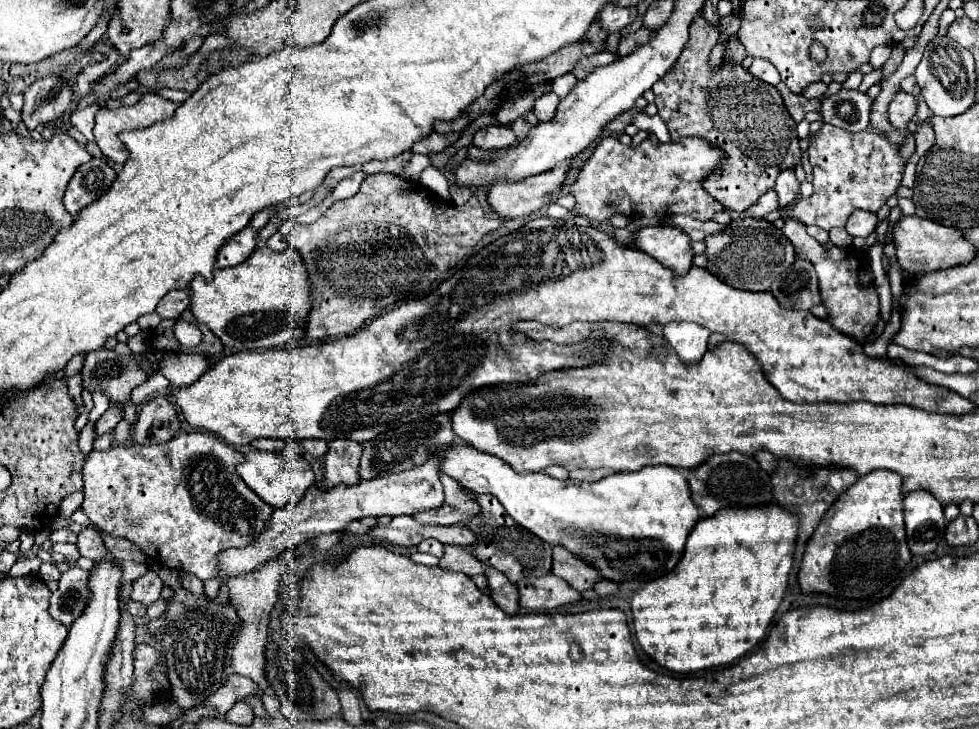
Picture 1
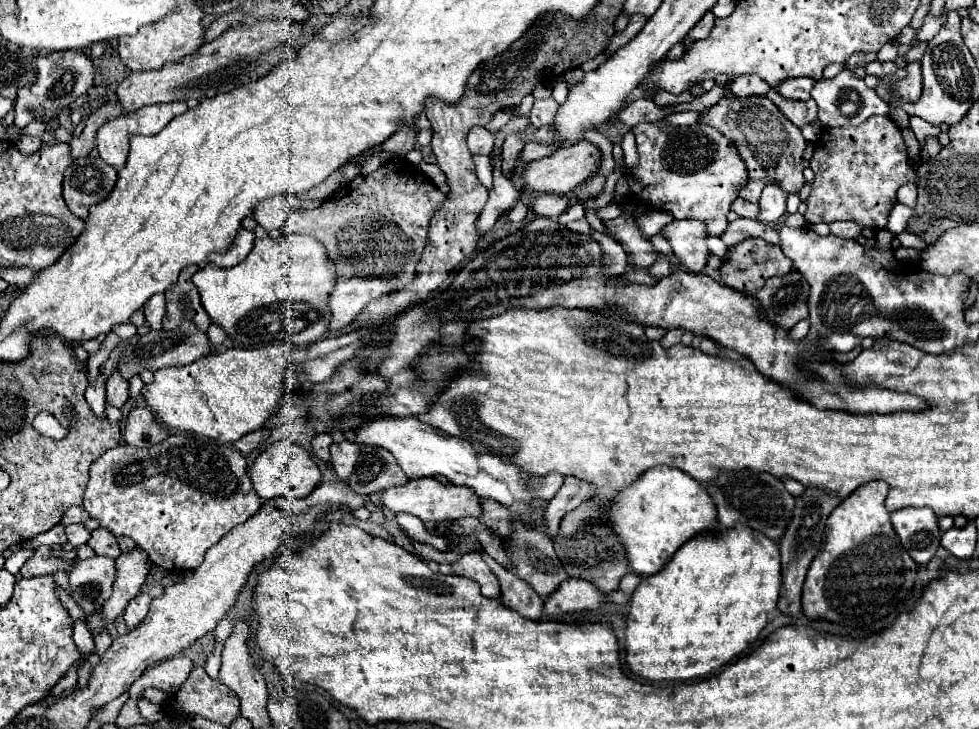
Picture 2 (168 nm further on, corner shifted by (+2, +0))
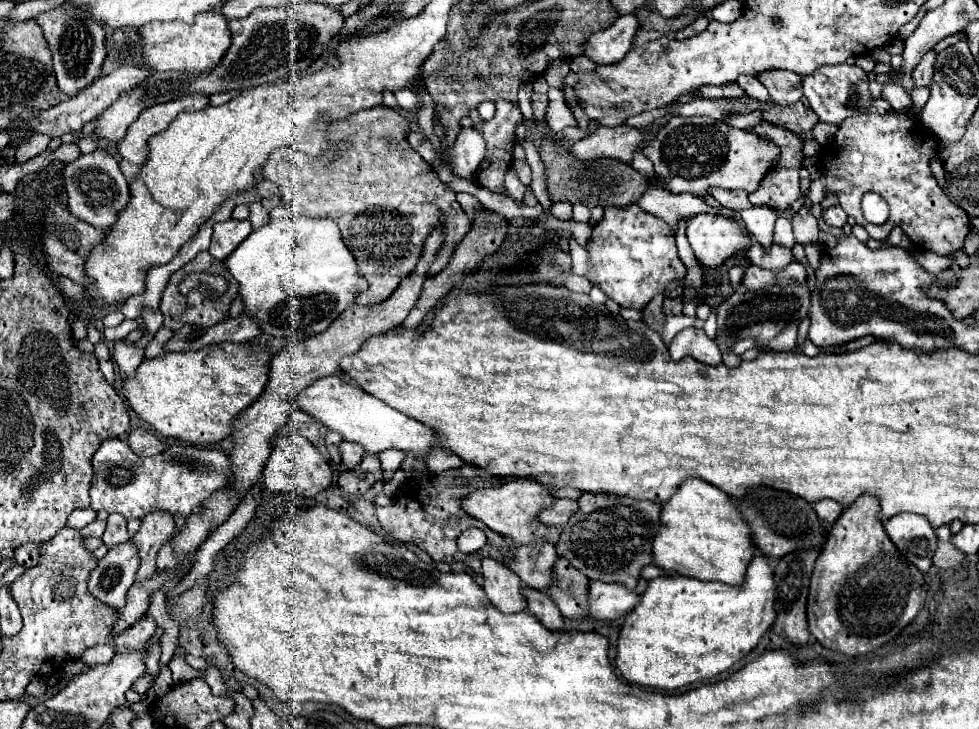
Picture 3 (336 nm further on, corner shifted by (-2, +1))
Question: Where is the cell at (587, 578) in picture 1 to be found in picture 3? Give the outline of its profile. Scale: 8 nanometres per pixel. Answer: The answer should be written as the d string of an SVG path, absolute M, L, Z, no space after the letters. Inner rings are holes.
M582 492L576 500L578 510L570 516L556 544L558 556L566 558L578 572L590 580L618 582L634 590L640 570L652 564L652 540L660 526L660 506L648 500L628 500L604 494Z

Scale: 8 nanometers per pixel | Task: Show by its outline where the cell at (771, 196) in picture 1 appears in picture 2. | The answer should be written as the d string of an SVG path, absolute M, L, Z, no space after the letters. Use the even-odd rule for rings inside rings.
M738 197L738 199L732 203L732 211L734 211L738 217L756 219L756 213L758 213L758 203L748 203L748 201L744 201L742 197Z

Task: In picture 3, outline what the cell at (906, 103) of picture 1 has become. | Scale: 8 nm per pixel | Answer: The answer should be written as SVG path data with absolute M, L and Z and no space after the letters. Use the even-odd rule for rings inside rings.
M928 52L928 54L916 64L916 68L912 70L912 82L914 82L914 88L928 86L928 84L932 82L934 60L936 60L936 54L934 54L934 52Z

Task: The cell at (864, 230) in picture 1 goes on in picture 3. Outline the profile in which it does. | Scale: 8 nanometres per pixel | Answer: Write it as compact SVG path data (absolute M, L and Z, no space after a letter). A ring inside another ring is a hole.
M834 206L834 208L830 208L830 210L826 210L822 218L826 220L826 224L830 224L830 226L834 226L838 228L842 228L844 224L846 224L846 220L848 220L848 216L846 216L846 212L844 212L844 210L840 210L838 206Z

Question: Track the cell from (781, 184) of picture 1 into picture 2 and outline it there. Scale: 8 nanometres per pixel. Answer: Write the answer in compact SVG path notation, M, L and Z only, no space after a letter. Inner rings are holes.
M768 185L760 197L760 213L756 221L762 223L776 223L786 213L786 193L778 185Z

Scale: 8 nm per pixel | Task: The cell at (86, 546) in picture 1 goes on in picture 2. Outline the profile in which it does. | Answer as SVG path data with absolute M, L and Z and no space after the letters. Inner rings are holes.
M102 527L92 531L88 545L96 551L96 555L108 555L108 557L114 557L114 559L120 555L116 537L112 533L108 533L108 529L102 529Z

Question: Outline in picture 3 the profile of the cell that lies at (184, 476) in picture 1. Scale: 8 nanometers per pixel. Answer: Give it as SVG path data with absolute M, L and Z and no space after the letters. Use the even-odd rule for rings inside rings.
M112 438L112 440L106 440L106 442L100 444L100 448L98 448L96 454L94 454L92 464L94 464L94 478L92 478L92 486L90 486L90 508L96 510L96 512L98 512L98 510L106 510L108 514L118 512L118 514L122 514L126 520L134 520L134 518L136 518L136 520L142 520L142 518L144 518L146 514L150 514L150 512L166 512L166 514L170 514L170 516L174 518L176 528L174 528L174 532L166 538L166 542L162 544L162 548L160 548L160 552L158 552L156 564L158 564L160 570L164 570L164 568L186 568L186 570L190 570L192 564L196 562L196 556L194 556L194 554L200 550L200 546L198 546L196 550L192 550L184 560L180 560L180 558L176 556L176 552L174 552L172 540L174 540L174 536L184 528L186 520L188 520L192 514L200 512L200 508L204 508L204 502L208 500L208 496L212 496L212 494L218 492L218 490L228 490L228 488L234 484L232 462L230 462L228 454L222 452L222 450L218 450L218 448L208 448L208 446L202 448L202 446L172 444L172 446L168 446L166 450L162 450L160 454L146 458L146 456L134 454L132 448L130 448L124 440Z

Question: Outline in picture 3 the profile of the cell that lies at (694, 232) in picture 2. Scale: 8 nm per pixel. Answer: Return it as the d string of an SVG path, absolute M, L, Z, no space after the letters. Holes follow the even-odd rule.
M698 214L686 222L686 238L706 272L716 270L734 252L748 248L748 238L738 224L716 214Z

